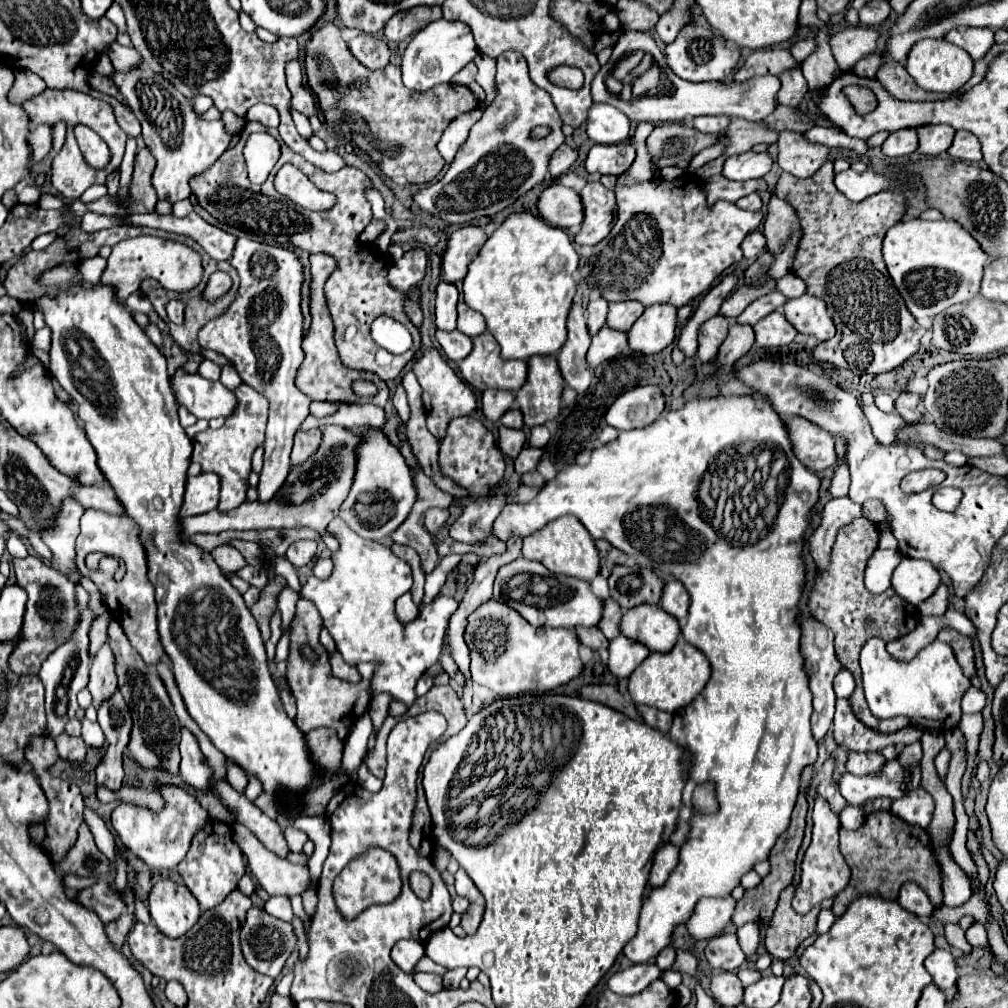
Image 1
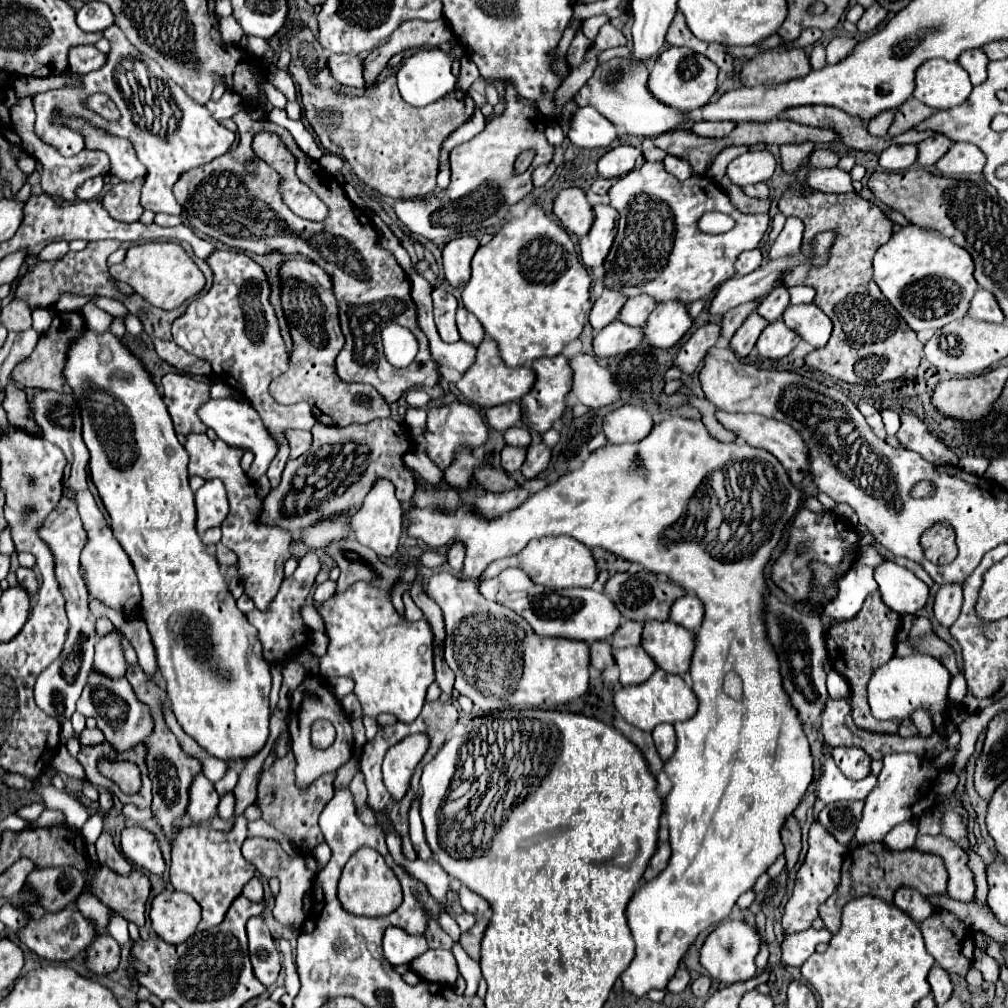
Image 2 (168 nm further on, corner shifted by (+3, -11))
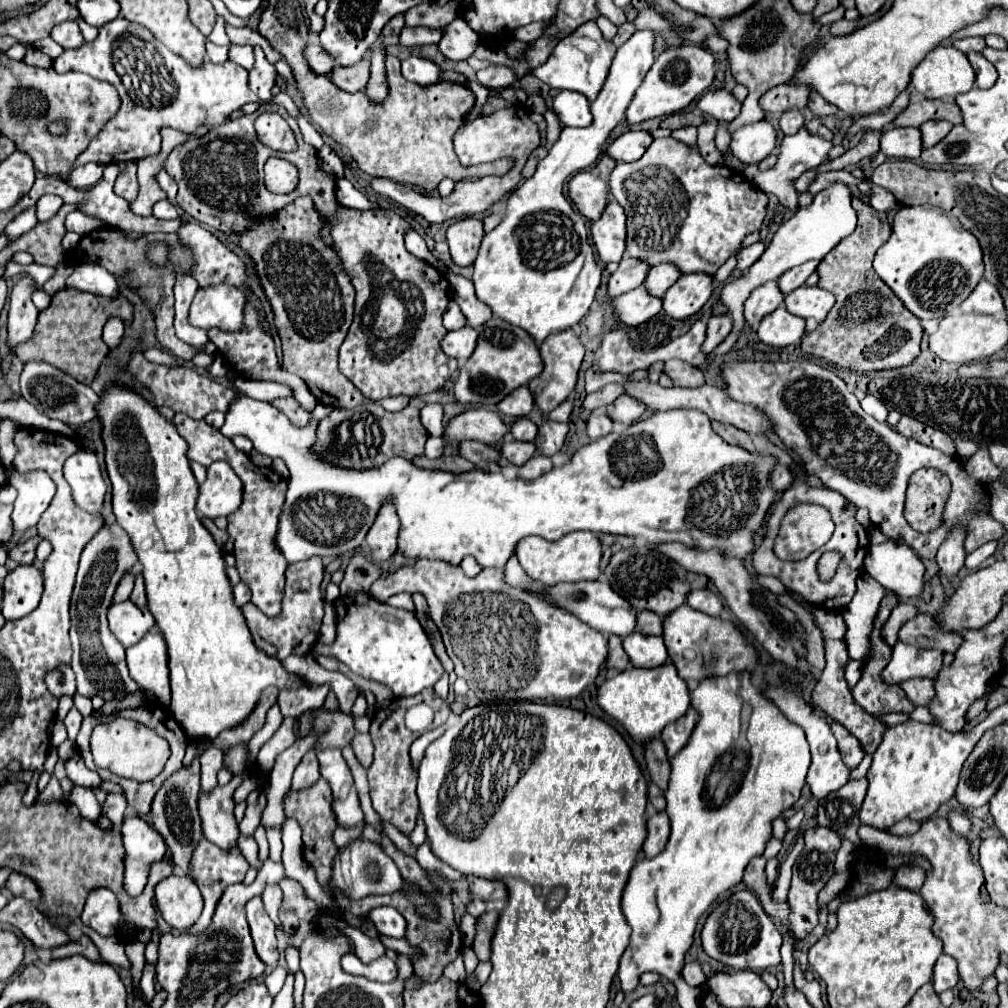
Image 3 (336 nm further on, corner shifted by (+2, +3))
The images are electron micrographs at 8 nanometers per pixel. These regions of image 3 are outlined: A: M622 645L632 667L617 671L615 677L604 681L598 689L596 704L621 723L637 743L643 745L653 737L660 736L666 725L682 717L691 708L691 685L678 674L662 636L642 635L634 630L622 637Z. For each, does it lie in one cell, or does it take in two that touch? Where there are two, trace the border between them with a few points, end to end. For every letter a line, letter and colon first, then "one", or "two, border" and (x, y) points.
A: two, border (668, 658), (658, 666), (632, 666)

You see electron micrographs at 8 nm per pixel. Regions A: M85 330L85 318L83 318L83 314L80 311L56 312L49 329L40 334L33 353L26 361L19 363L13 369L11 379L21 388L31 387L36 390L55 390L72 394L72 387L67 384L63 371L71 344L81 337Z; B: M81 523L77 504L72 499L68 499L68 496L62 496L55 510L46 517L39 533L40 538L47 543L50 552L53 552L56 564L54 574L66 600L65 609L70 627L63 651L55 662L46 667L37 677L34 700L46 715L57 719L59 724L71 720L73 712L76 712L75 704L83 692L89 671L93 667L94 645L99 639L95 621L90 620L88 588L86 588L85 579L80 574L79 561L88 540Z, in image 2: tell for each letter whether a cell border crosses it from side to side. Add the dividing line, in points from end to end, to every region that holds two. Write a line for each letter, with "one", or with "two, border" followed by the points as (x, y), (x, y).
A: one
B: one

